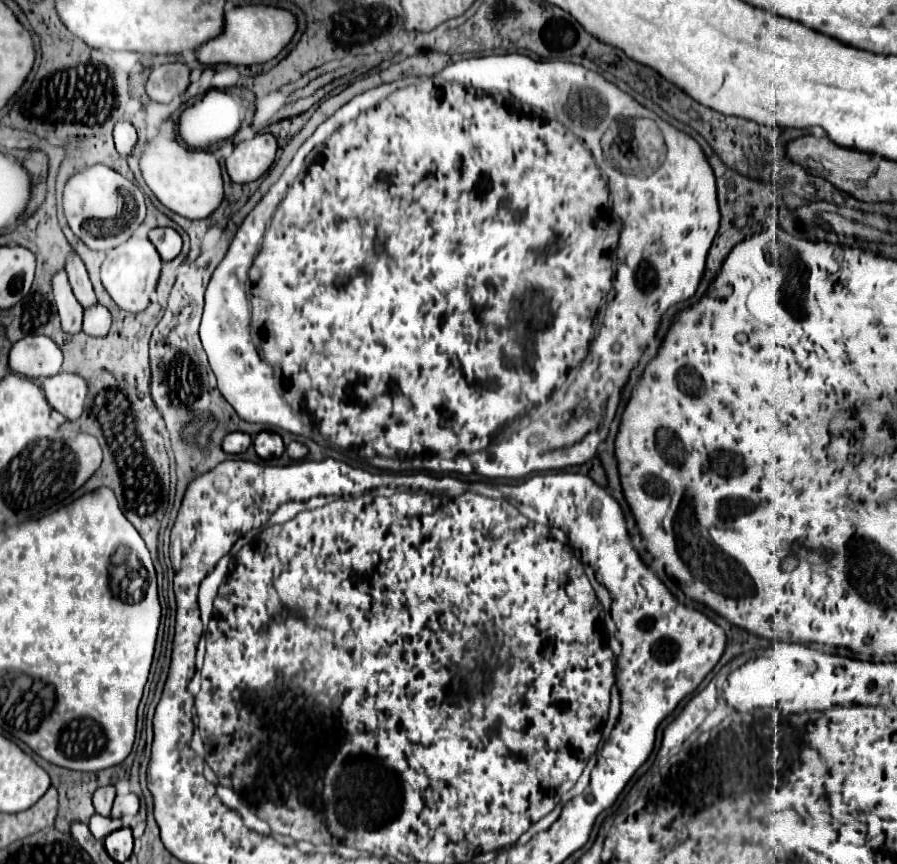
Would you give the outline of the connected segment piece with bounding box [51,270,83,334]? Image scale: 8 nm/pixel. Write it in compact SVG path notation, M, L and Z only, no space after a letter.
M59 270L59 272L53 274L53 278L51 278L51 288L53 288L53 296L55 296L55 302L57 302L57 308L59 308L61 328L63 328L67 334L77 334L77 332L81 332L83 306L75 300L65 270Z

